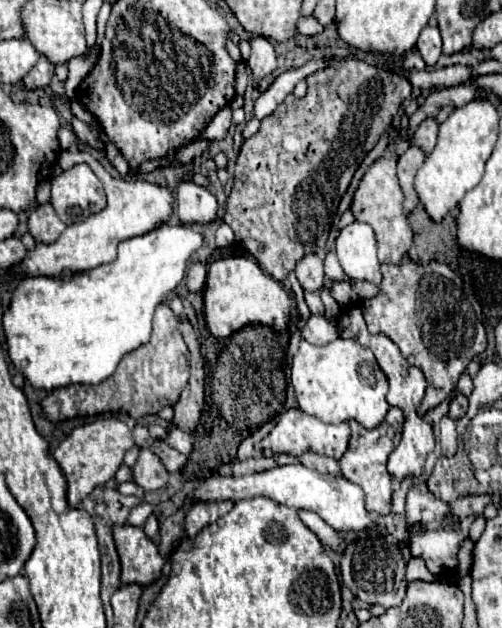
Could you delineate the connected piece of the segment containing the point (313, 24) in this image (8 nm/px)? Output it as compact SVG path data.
M302 16L300 22L298 22L298 26L296 26L296 32L298 32L298 34L304 34L304 36L310 36L310 34L322 32L322 28L324 28L324 26L322 26L316 18L312 18L312 16Z

